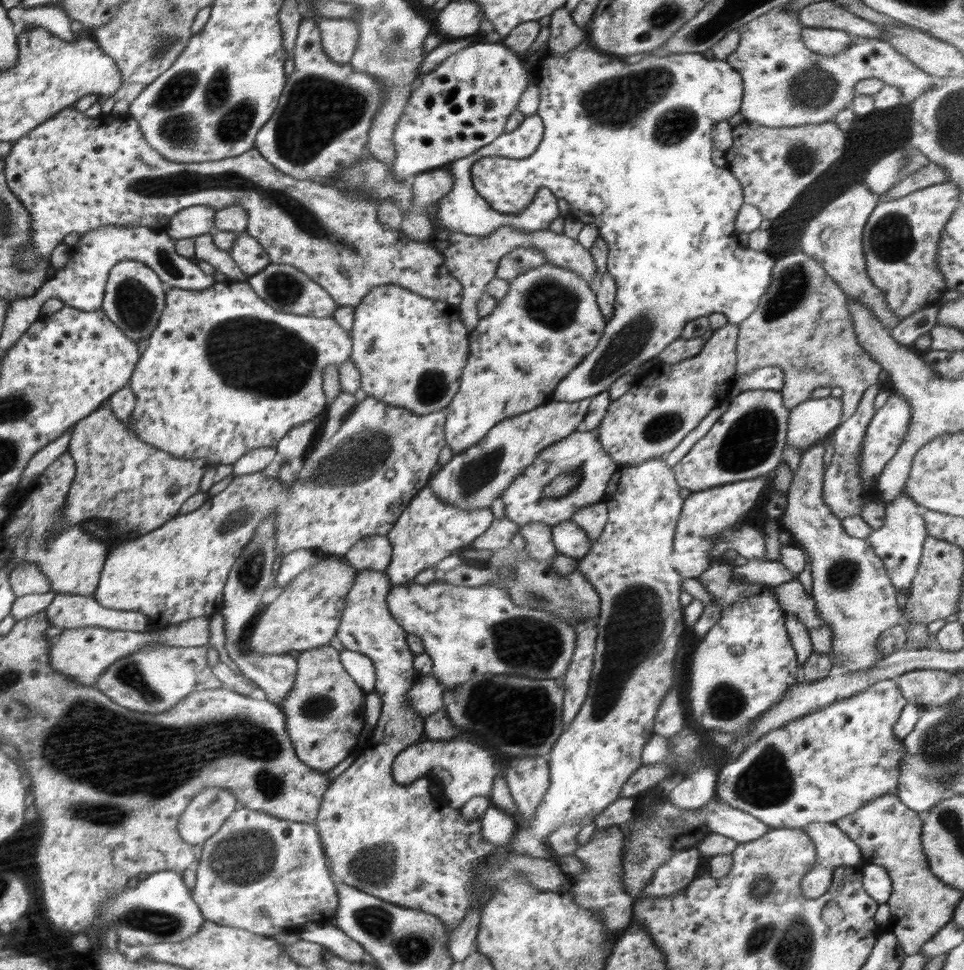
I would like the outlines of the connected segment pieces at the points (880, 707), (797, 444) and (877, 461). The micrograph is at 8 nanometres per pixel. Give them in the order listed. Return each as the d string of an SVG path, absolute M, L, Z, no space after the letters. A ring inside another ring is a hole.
M893 679L882 680L862 693L833 702L814 714L801 716L769 732L750 744L738 758L721 766L715 790L719 800L751 814L770 828L802 829L812 839L817 863L802 877L804 898L822 896L829 889L834 869L838 866L863 864L858 845L835 826L835 820L852 814L878 796L897 792L905 746L893 733L893 726L906 701Z
M841 398L808 399L789 410L785 446L802 451L826 436L844 420Z
M891 389L888 400L875 411L870 424L865 432L863 440L863 451L859 458L859 471L863 478L863 485L868 488L876 486L877 478L888 461L897 453L898 448L904 442L904 437L908 432L911 419L911 406L896 391Z

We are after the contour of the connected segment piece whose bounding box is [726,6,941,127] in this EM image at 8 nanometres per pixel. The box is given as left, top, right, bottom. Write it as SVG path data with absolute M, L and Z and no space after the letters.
M784 6L774 7L742 26L738 48L726 59L727 62L742 75L744 81L744 98L740 114L745 119L753 120L767 127L817 125L833 121L840 110L846 110L854 100L854 86L862 80L881 76L884 85L894 86L902 91L901 104L914 103L926 91L941 84L941 80L924 73L912 61L897 51L888 41L865 36L853 36L853 43L840 54L824 56L810 50L801 39L801 22L798 11L786 11Z

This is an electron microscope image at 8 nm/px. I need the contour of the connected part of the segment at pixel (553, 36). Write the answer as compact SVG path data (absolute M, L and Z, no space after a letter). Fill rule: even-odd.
M566 7L555 10L550 15L547 26L550 31L548 50L557 57L575 49L587 37L585 29L573 24L571 14Z

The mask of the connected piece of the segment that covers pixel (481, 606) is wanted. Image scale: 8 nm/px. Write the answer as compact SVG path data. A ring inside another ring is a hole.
M442 579L430 584L404 584L393 586L387 596L388 610L394 621L407 632L422 639L424 652L433 662L431 674L439 680L444 691L452 690L469 678L479 674L508 673L516 676L544 680L566 674L575 651L577 632L568 623L550 615L546 610L514 604L502 584L482 587L452 586Z

